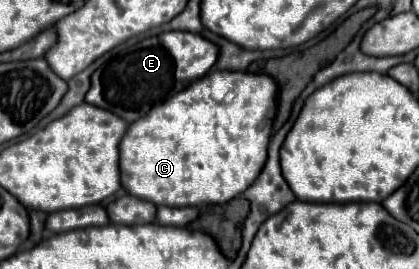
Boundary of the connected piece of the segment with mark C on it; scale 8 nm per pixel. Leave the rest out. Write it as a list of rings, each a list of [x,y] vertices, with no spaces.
[[[210,70],[204,78],[192,82],[186,90],[178,92],[170,100],[154,106],[146,116],[140,120],[132,122],[120,142],[120,182],[124,190],[136,198],[148,200],[156,206],[196,206],[196,204],[222,204],[232,200],[234,196],[242,194],[258,176],[262,170],[262,164],[266,162],[266,148],[270,140],[270,130],[272,130],[272,116],[276,112],[276,82],[270,76],[262,74],[244,74],[244,72],[220,72],[220,70]]]

